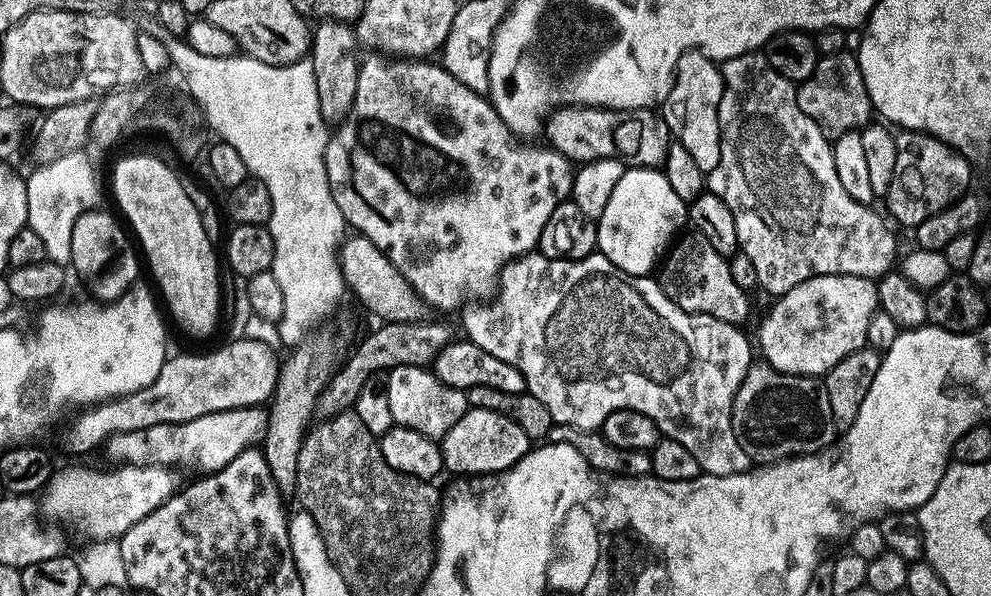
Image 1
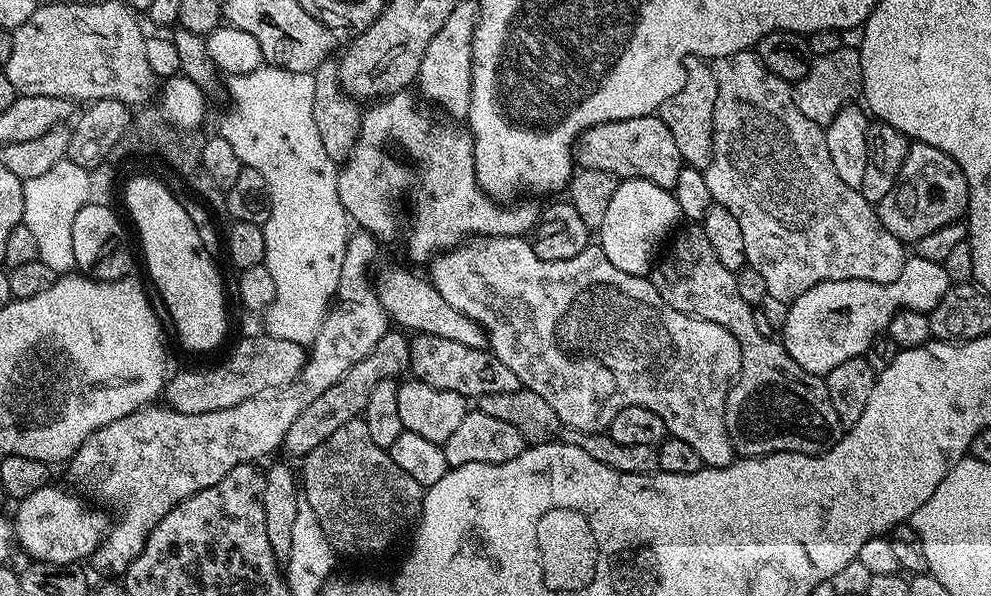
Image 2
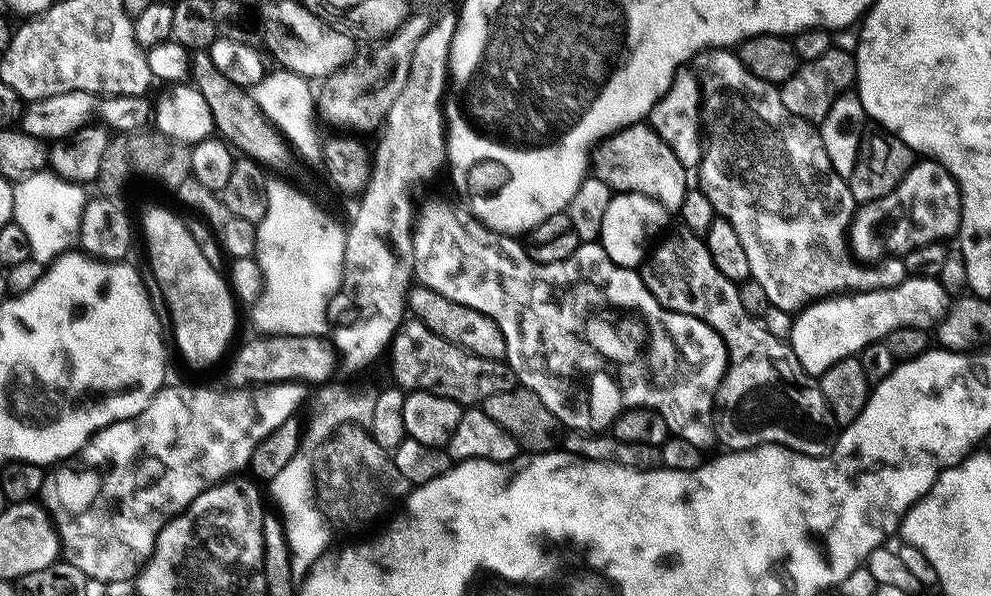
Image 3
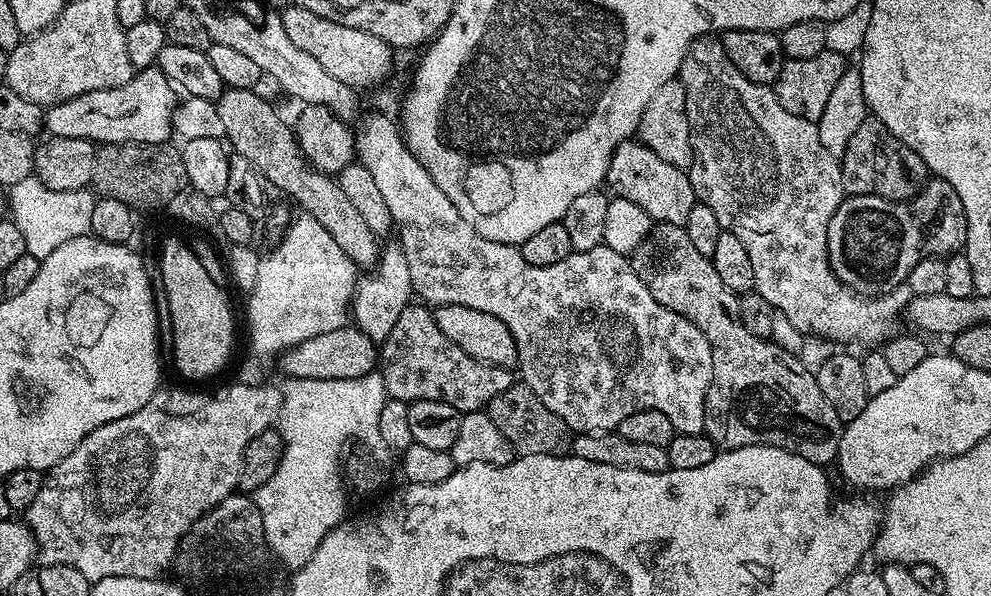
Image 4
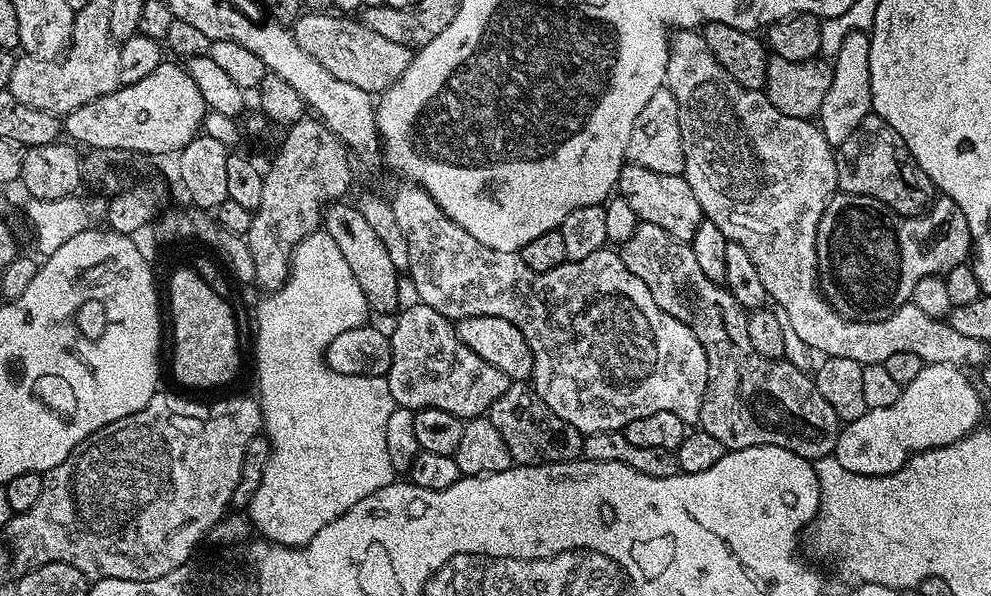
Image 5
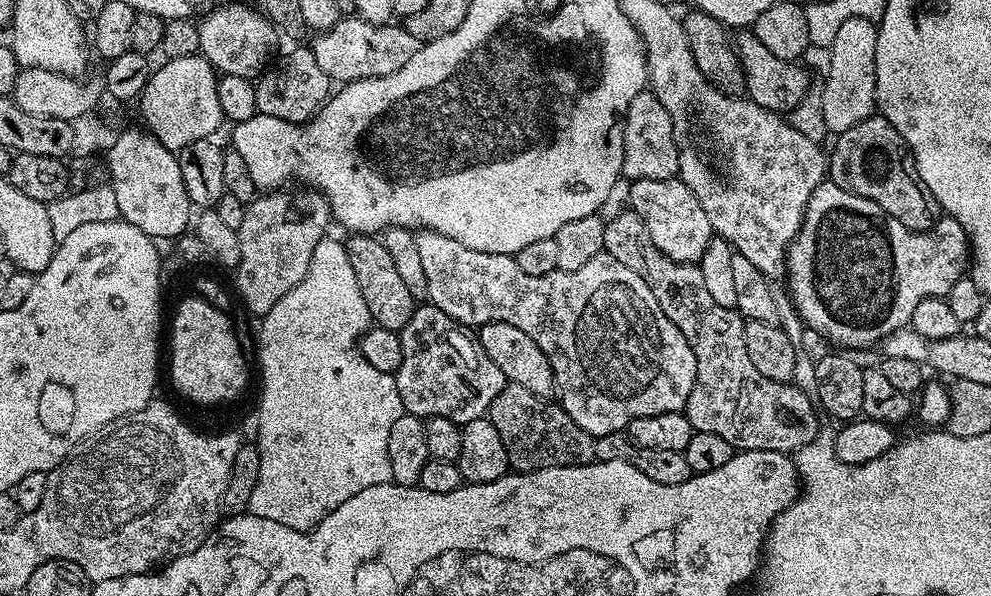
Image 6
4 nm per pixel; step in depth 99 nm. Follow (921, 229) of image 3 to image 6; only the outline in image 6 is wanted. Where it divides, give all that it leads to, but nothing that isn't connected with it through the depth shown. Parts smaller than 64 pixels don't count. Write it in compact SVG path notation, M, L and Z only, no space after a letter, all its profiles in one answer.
M830 178L810 194L804 220L786 253L791 307L811 331L813 328L818 335L837 344L840 350L872 348L875 344L877 347L899 328L909 327L920 302L935 296L947 297L954 282L961 280L969 268L968 235L954 217L945 215L930 230L911 232L902 226L902 222L898 222L898 218L890 218L878 202L870 202L870 198L862 198L838 186Z

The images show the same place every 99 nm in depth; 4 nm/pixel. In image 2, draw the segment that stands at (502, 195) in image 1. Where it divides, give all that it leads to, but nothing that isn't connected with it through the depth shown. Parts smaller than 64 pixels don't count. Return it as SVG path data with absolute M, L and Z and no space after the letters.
M408 90L395 92L392 96L369 103L363 109L358 138L351 154L338 168L338 198L349 217L355 223L357 220L363 231L371 232L377 238L392 236L396 232L395 200L412 188L412 233L408 236L408 256L414 263L424 265L437 254L457 247L465 238L524 236L531 233L540 218L541 205L509 203L505 206L486 195L476 182L471 135L464 130L459 132L456 128L447 128L444 124L432 124L426 113L416 112L416 100L412 94Z

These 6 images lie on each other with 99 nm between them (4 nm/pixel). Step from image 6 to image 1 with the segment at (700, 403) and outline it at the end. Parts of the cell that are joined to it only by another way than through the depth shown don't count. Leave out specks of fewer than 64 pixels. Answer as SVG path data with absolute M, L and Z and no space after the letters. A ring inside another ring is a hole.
M695 230L689 233L689 236L681 235L663 257L662 267L659 269L660 276L658 275L660 288L668 295L670 302L674 302L682 310L701 312L722 322L743 325L743 320L748 316L749 293L743 292L734 283L728 260L722 254L718 254L714 246L710 246L708 239ZM754 362L748 367L742 386L732 403L732 425L738 438L738 446L757 465L775 464L777 460L787 460L790 456L807 456L810 452L820 452L838 439L838 429L834 414L830 414L830 398L826 398L823 383L815 376L795 376L789 372L779 372L767 362Z

